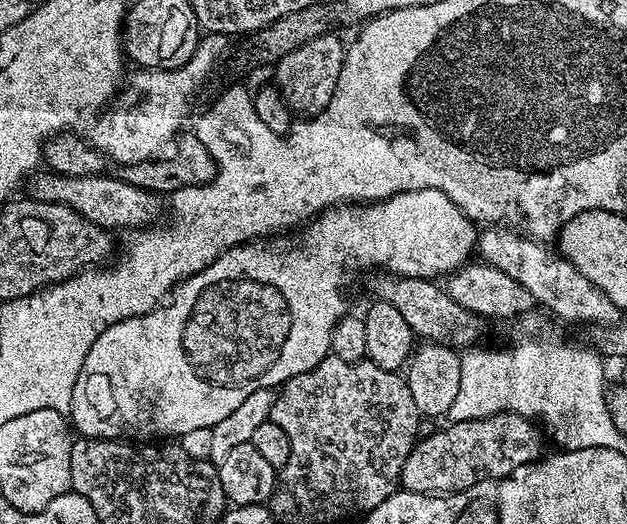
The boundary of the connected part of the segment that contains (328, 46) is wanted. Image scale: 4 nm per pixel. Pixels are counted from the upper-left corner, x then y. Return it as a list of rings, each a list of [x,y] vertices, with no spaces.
[[[328,34],[305,42],[305,46],[285,54],[278,60],[274,65],[276,80],[274,83],[283,93],[283,98],[292,113],[310,118],[325,110],[325,106],[329,106],[337,82],[341,78],[344,55],[344,41],[339,41],[335,34]]]

